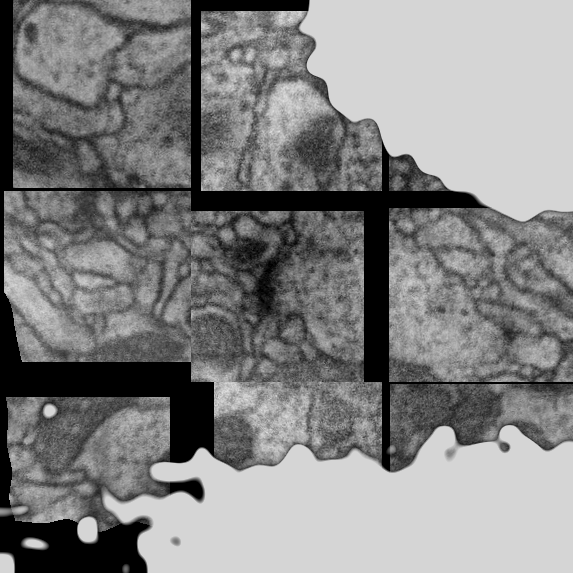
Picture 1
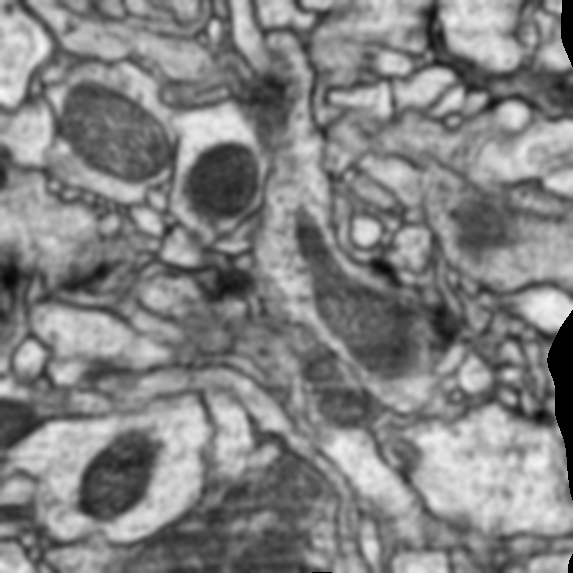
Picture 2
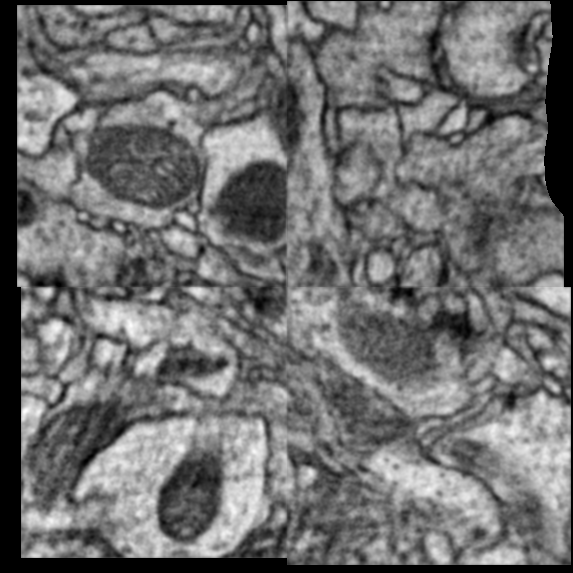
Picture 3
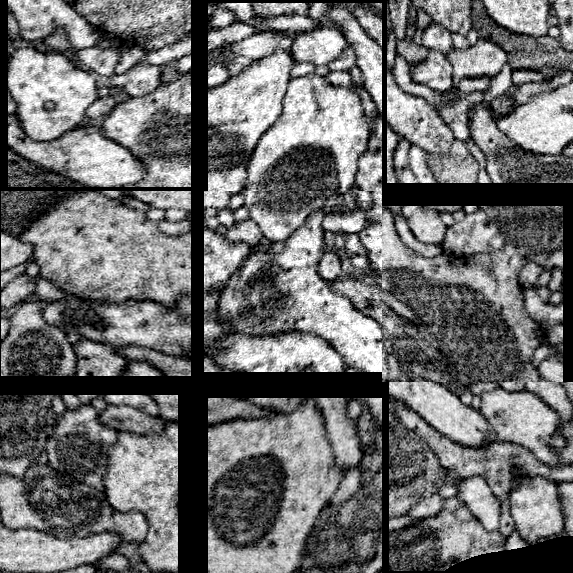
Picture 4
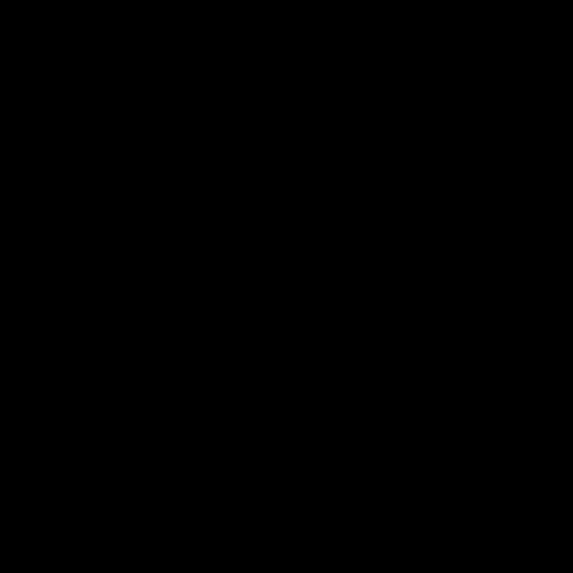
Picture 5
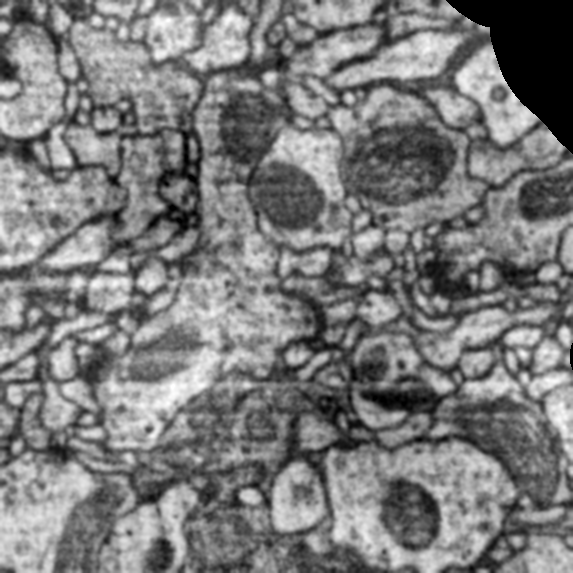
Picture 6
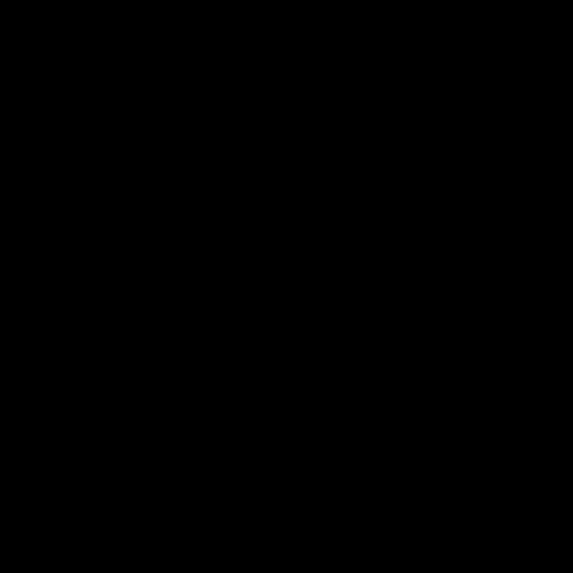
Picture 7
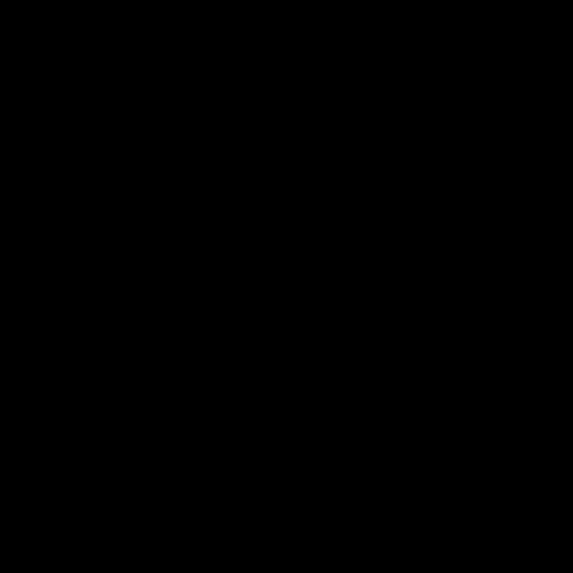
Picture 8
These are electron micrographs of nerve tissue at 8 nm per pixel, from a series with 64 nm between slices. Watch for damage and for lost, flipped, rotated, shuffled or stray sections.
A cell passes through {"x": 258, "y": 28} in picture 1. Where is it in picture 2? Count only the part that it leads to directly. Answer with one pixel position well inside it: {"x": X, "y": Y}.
{"x": 54, "y": 73}

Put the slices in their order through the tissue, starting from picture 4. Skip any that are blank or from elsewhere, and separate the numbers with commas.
4, 2, 3, 6, 1

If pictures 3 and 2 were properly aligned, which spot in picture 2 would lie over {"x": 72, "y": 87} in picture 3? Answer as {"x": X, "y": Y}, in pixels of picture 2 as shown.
{"x": 51, "y": 32}

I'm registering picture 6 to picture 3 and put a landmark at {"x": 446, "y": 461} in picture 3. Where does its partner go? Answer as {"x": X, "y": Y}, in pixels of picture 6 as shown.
{"x": 131, "y": 503}

